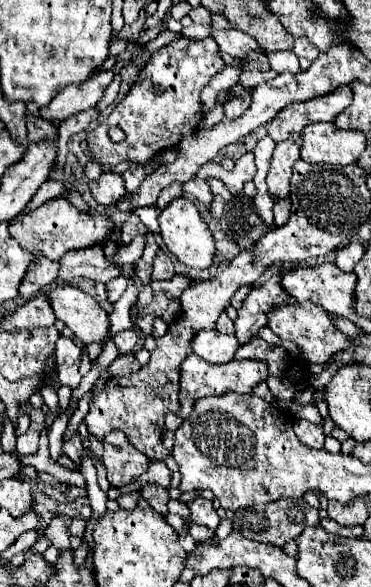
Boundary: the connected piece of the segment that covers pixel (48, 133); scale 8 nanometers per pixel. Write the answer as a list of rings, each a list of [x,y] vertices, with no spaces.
[[[28,115],[28,139],[32,143],[40,143],[40,141],[46,141],[46,139],[56,141],[56,137],[58,137],[58,129],[52,123],[48,123],[40,117]]]

